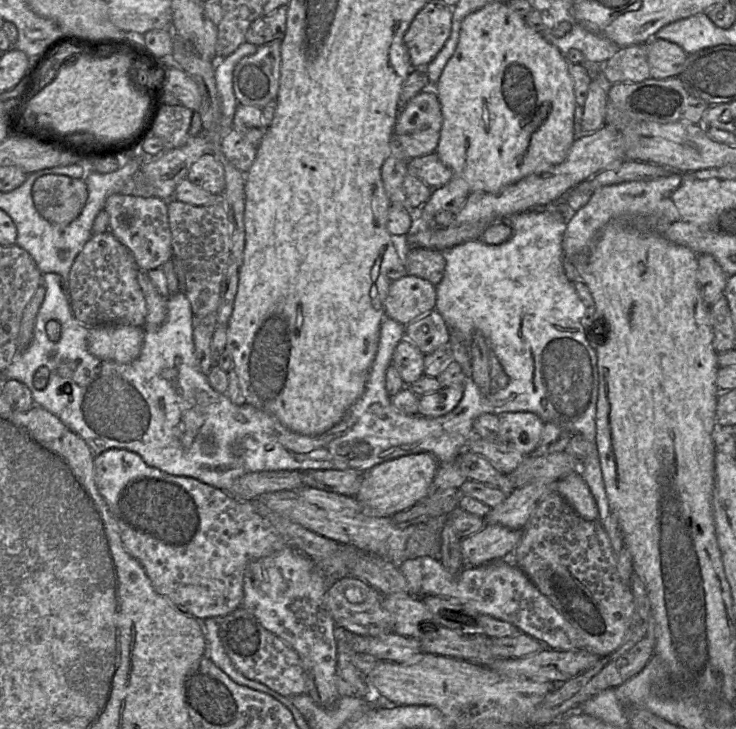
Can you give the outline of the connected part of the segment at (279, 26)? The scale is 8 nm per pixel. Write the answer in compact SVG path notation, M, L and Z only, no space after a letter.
M288 5L282 6L269 15L261 15L246 32L245 40L255 46L273 41L282 41L286 34Z

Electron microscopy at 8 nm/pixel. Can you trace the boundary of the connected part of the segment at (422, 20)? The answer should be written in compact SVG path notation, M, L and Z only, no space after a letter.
M429 1L415 16L404 43L414 69L425 68L441 51L452 30L453 9Z

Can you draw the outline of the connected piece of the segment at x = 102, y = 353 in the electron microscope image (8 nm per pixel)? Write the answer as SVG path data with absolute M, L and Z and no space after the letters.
M102 325L89 328L88 349L95 357L126 364L140 355L145 336L143 326Z

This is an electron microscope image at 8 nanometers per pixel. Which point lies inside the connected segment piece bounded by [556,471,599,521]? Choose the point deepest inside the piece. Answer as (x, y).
(573, 488)

